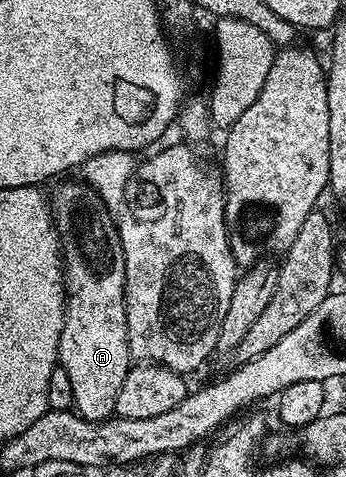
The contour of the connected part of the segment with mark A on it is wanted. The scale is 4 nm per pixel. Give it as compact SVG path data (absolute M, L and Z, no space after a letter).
M64 180L59 190L53 197L53 220L58 228L61 238L61 252L63 255L63 284L67 294L67 304L63 311L63 326L61 327L61 339L59 340L59 360L58 368L69 375L69 383L73 387L73 409L80 417L87 421L105 421L112 416L117 403L117 391L121 391L121 383L125 383L125 375L133 368L133 358L129 351L129 335L127 334L127 304L125 303L125 255L121 247L121 239L116 222L111 222L111 217L107 214L108 206L99 198L98 193L86 183L78 185L75 181Z

